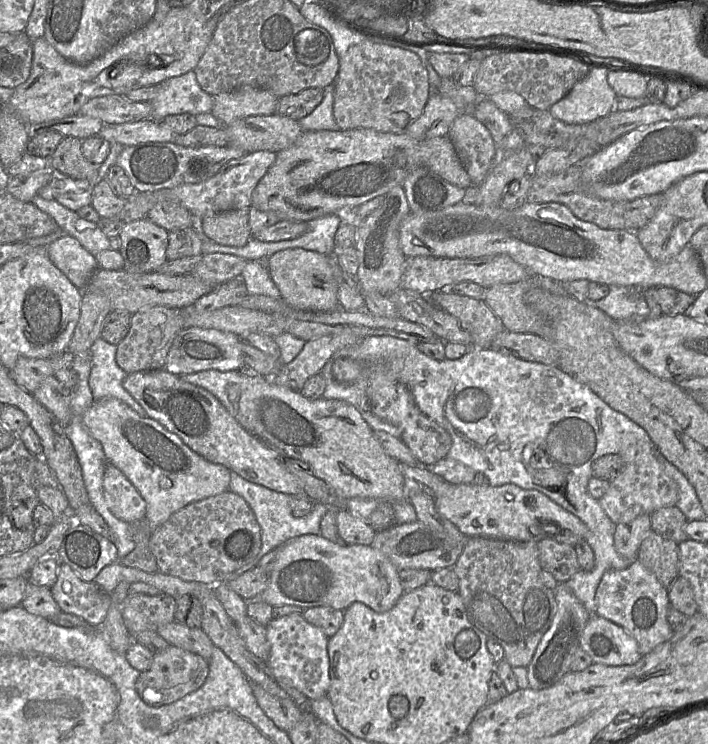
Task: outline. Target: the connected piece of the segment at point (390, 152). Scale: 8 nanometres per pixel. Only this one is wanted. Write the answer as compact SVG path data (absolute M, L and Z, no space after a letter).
M369 128L304 131L292 145L276 153L274 163L252 192L251 206L272 211L280 220L307 222L320 216L335 214L343 207L357 207L376 196L385 195L394 186L402 184L409 172L420 166L428 167L458 187L466 189L472 185L448 135L420 141L406 132L386 133Z

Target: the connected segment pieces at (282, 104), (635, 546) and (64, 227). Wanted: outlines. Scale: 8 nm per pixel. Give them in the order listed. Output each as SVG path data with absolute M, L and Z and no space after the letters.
M313 87L279 98L275 113L299 120L311 113L322 101L324 88Z
M649 514L639 515L629 523L617 524L614 533L616 551L624 558L636 561L639 547L651 531Z
M39 194L31 199L31 203L51 216L58 228L77 239L93 256L100 251L110 249L109 238L103 233L101 224L87 221L57 200L47 200Z

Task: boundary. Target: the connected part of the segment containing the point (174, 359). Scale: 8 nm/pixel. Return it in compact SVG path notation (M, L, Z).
M184 327L172 342L164 368L175 375L185 375L203 370L240 371L245 367L241 351L242 340L236 334L216 329Z

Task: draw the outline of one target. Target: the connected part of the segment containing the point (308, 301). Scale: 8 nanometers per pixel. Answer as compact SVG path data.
M290 248L275 252L265 263L270 277L280 290L282 300L292 309L327 312L339 308L334 262L328 255L303 248Z

